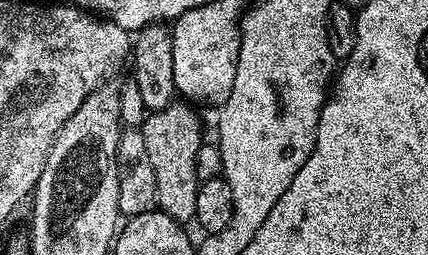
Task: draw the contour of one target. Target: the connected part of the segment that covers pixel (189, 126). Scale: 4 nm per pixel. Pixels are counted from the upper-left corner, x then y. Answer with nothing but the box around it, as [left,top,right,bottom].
[144,101,202,221]

